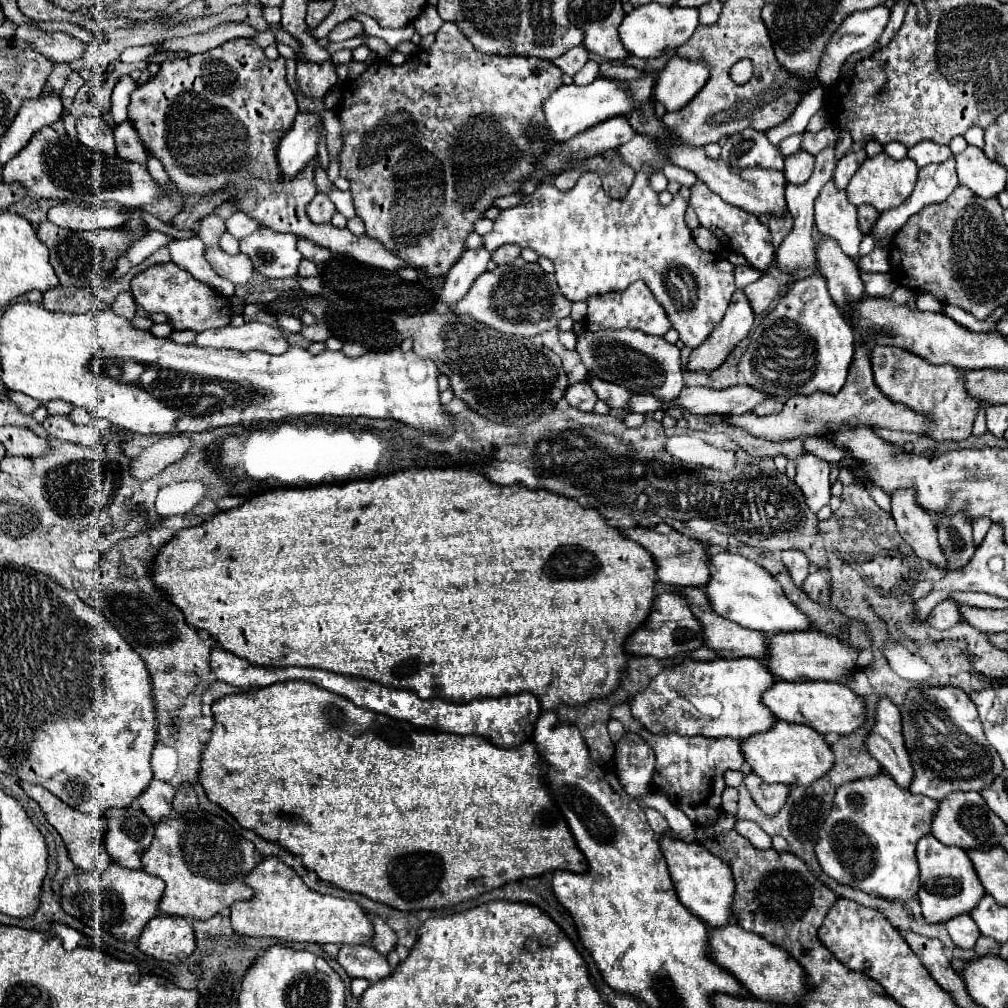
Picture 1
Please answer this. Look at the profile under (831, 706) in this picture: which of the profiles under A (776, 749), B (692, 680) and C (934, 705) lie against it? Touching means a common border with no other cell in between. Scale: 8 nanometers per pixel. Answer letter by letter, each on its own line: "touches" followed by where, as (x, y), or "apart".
A: touches (802, 725)
B: touches (765, 703)
C: apart

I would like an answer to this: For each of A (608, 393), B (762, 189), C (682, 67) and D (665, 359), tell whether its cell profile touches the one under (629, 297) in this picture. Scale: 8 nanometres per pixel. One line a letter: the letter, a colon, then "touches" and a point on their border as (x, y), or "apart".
A: apart
B: apart
C: apart
D: touches (625, 328)

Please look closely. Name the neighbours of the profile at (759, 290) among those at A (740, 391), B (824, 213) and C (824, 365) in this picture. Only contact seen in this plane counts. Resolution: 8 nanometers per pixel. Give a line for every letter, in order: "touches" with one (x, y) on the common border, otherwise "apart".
A: apart
B: apart
C: touches (769, 309)

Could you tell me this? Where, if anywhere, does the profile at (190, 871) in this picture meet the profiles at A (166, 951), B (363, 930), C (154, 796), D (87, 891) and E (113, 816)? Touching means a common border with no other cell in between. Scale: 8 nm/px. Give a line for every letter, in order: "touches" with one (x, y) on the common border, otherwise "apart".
A: touches (176, 915)
B: touches (247, 885)
C: touches (163, 817)
D: touches (164, 886)
E: touches (148, 846)

